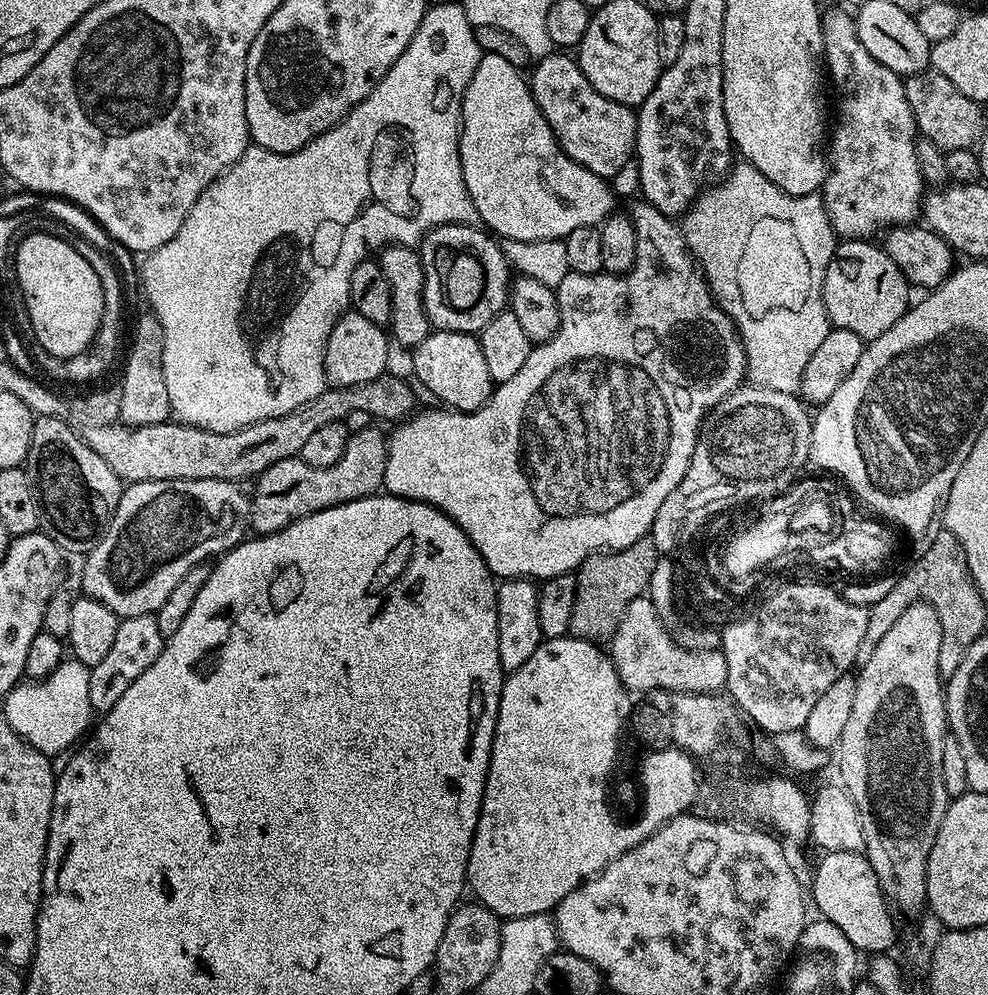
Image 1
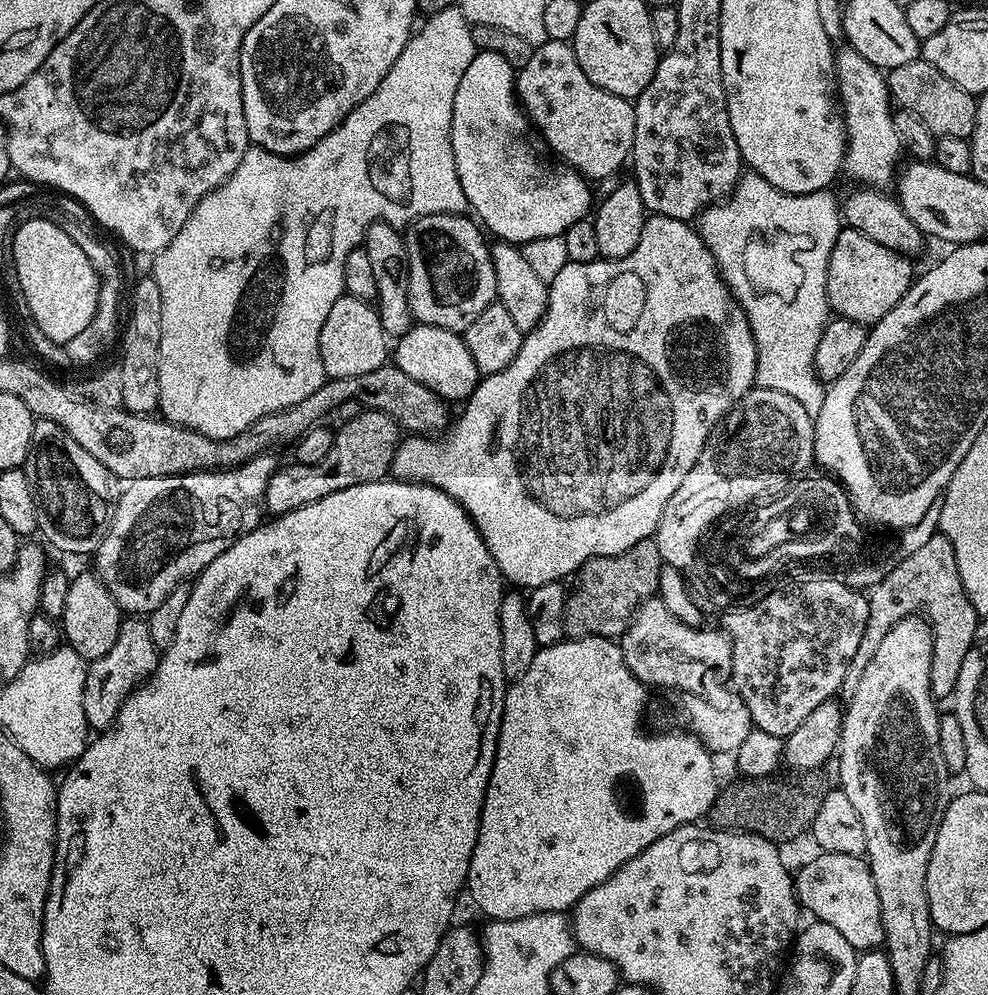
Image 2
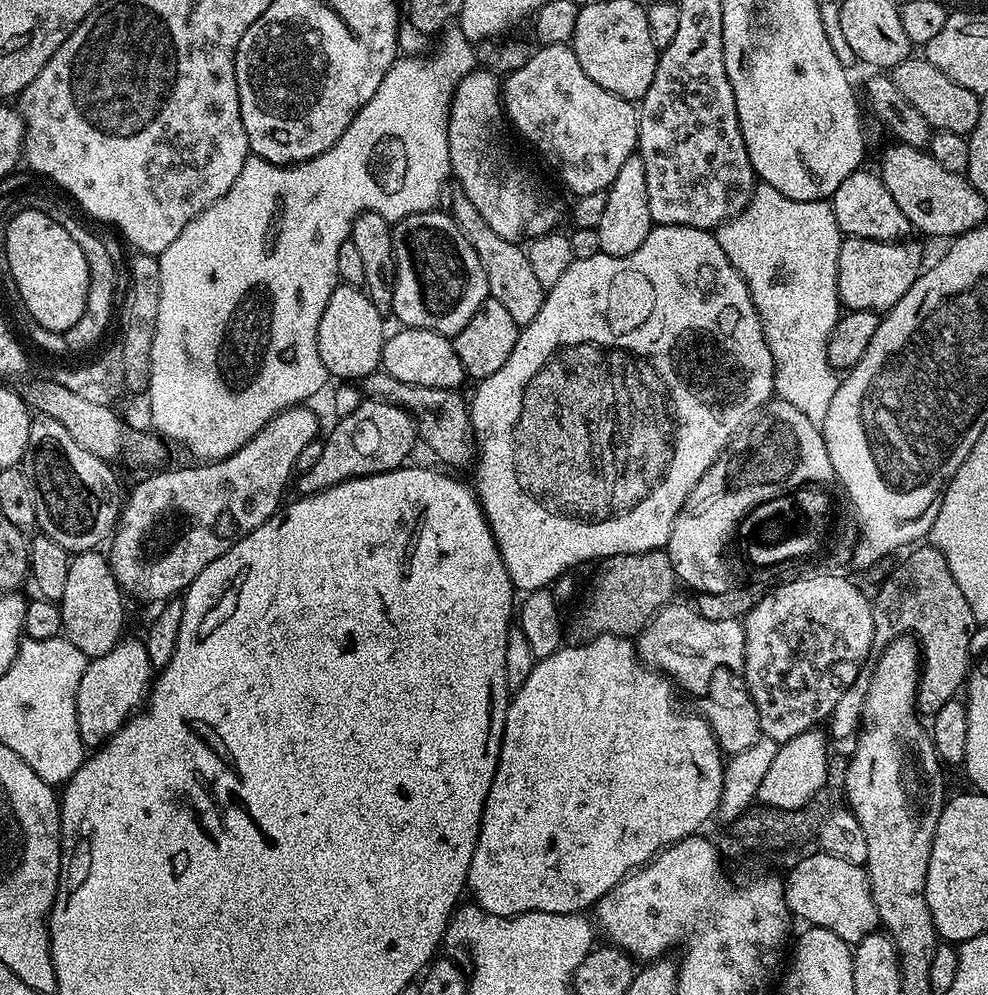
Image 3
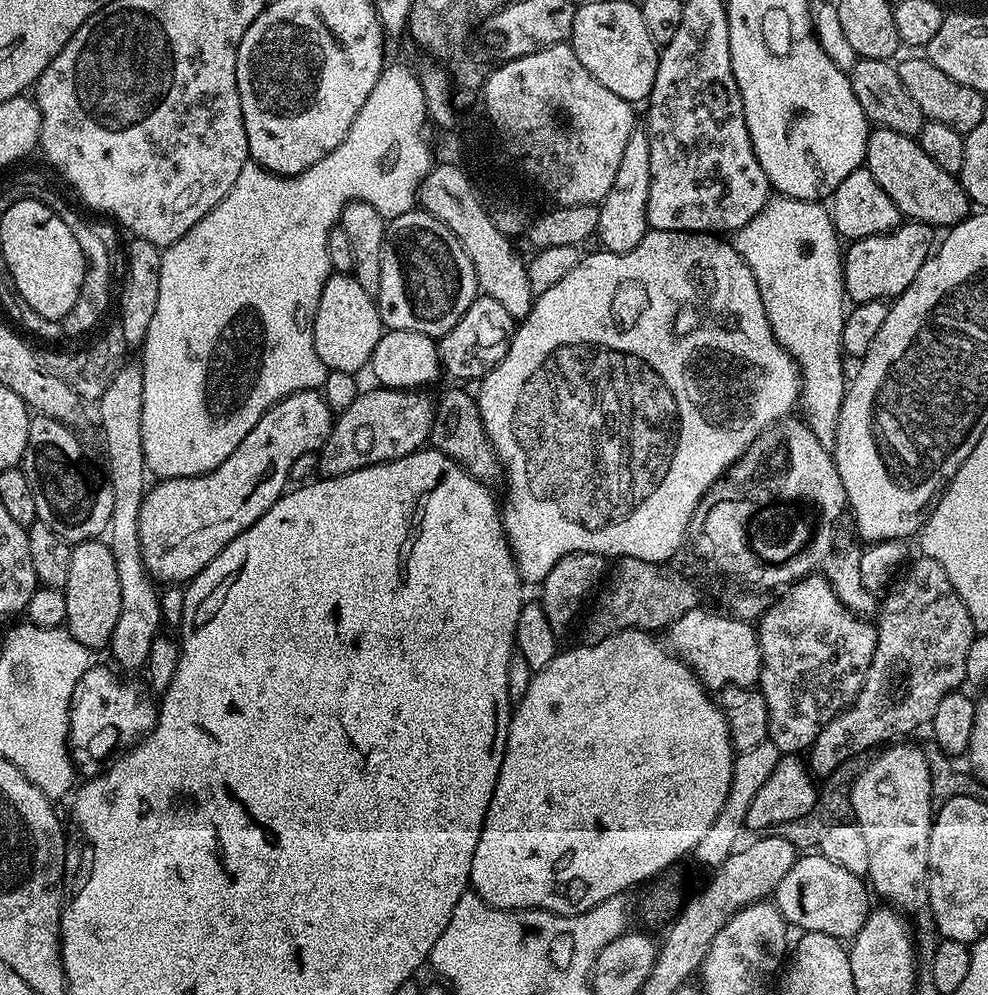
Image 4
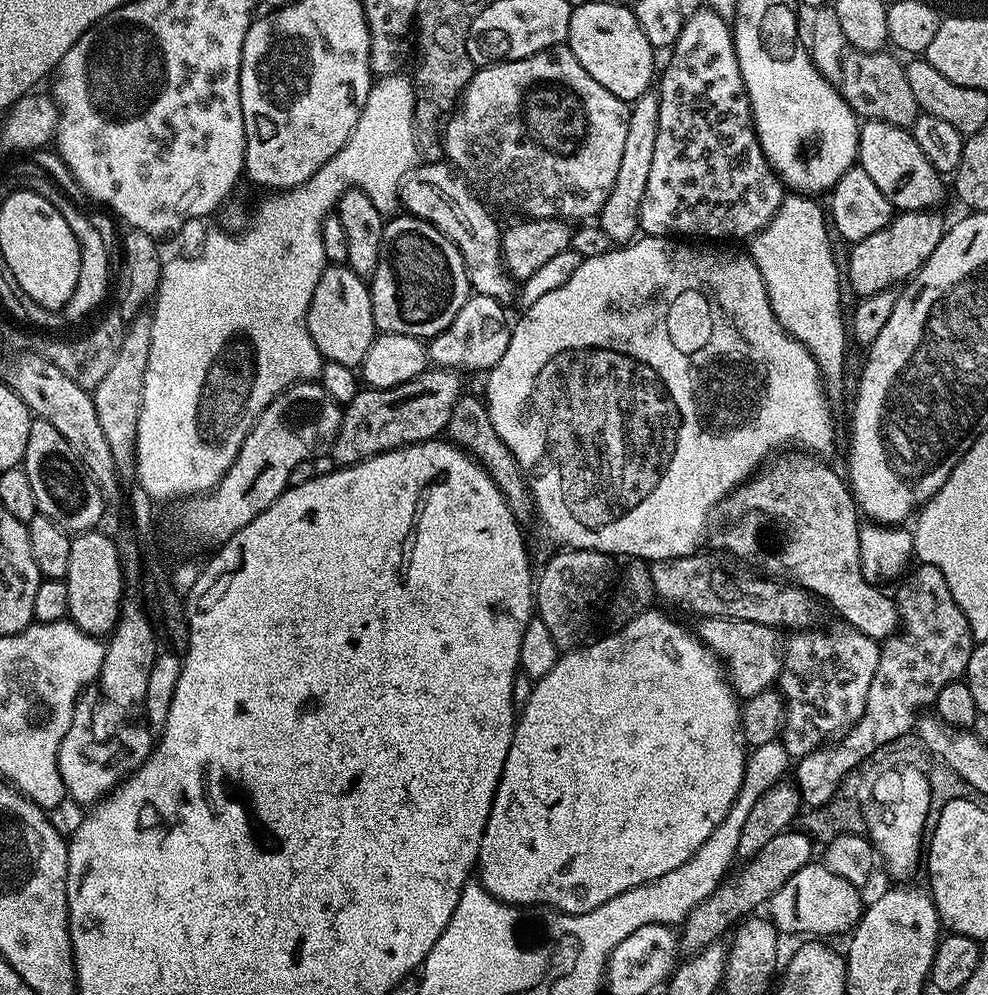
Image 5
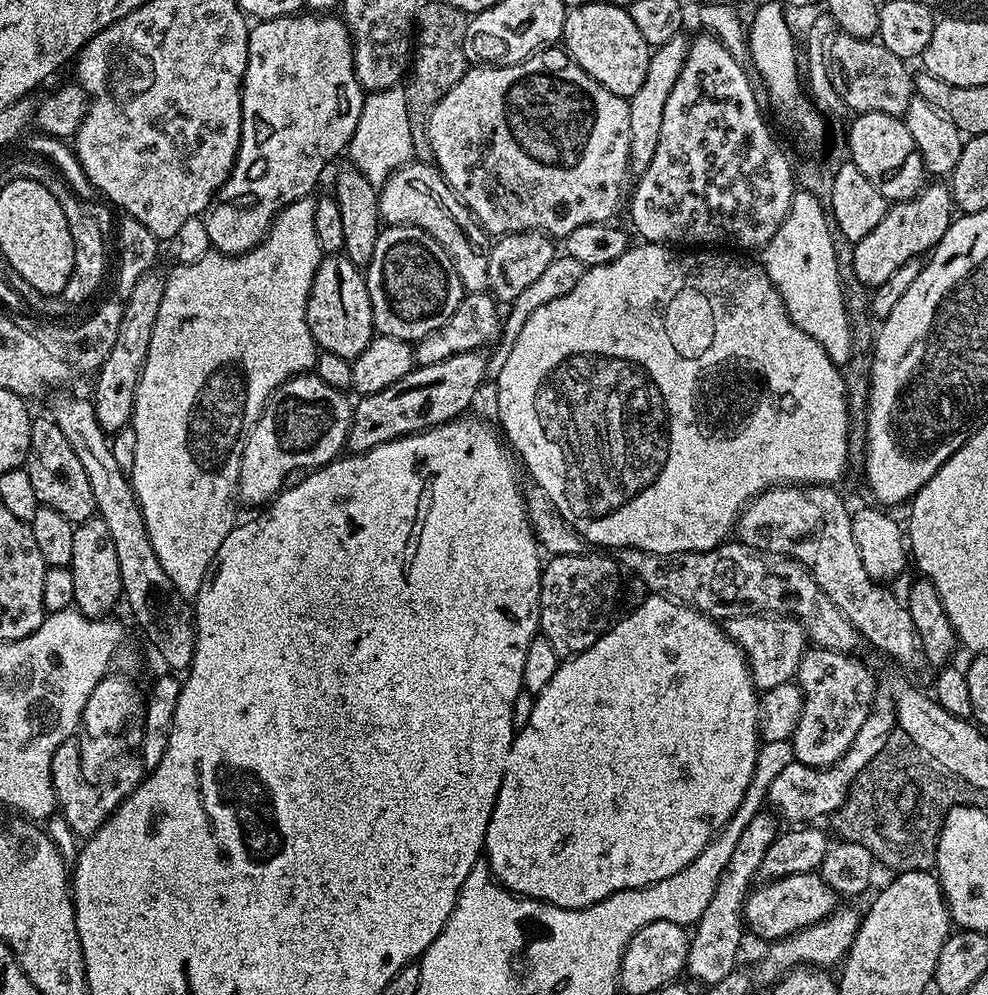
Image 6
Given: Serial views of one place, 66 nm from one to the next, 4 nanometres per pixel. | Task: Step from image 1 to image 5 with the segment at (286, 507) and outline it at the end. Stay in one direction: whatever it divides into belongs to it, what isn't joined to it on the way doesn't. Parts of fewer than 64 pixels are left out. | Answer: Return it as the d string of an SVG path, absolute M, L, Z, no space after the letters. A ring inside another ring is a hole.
M433 367L431 370L425 370L422 374L418 374L415 380L393 388L365 387L343 409L340 417L340 429L330 445L333 460L331 463L336 466L357 464L368 460L371 456L377 456L395 448L405 448L407 444L437 439L447 429L450 414L462 395L460 380L456 376L459 375L455 371Z

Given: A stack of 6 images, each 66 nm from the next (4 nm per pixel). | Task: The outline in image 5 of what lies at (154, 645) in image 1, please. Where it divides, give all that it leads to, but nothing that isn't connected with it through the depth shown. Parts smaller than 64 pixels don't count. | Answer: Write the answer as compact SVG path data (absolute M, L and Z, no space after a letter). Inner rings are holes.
M89 686L80 693L72 711L70 730L58 746L58 774L62 774L64 791L69 801L91 806L104 799L120 781L137 772L144 765L154 747L154 736L143 723L132 724L120 732L120 744L95 744L92 733L92 715L98 712L98 692Z

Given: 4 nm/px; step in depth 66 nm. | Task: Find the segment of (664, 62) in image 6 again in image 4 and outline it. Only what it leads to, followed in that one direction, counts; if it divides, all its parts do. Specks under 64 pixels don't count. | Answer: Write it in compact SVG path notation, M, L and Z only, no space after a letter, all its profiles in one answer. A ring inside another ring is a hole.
M637 126L633 128L632 133L630 134L629 141L626 142L626 150L622 153L622 162L618 162L618 174L614 174L614 186L610 186L610 190L606 194L606 198L601 200L599 207L600 221L596 231L598 233L598 239L600 238L603 251L606 252L629 252L634 250L642 242L642 238L647 232L650 231L648 226L648 215L646 214L646 206L648 205L648 199L650 198L650 138L648 137L647 131L643 127Z

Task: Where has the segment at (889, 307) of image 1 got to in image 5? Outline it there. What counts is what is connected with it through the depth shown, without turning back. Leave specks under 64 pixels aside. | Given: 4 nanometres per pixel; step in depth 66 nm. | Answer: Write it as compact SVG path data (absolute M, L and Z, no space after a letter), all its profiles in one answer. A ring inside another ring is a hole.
M936 210L900 212L893 215L891 222L882 230L851 245L848 272L846 268L847 287L849 284L857 292L857 297L863 298L878 294L878 290L895 289L911 280L930 254L934 254L934 246L942 242L946 223L938 213Z

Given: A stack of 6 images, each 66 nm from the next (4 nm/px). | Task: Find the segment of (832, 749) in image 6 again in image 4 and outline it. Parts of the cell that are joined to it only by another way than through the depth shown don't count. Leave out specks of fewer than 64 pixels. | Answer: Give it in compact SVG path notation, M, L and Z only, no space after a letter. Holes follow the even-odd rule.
M823 575L805 576L785 592L788 593L777 604L767 605L756 628L762 654L758 691L766 698L768 739L782 754L800 754L811 749L822 729L843 708L849 708L862 690L866 670L870 670L874 658L876 624L855 616L834 594L832 583Z

